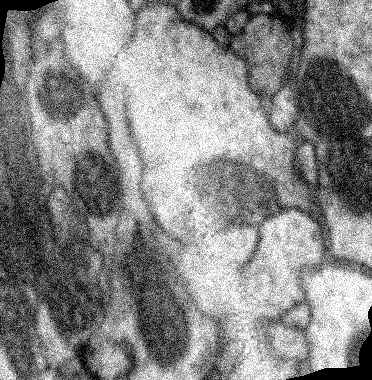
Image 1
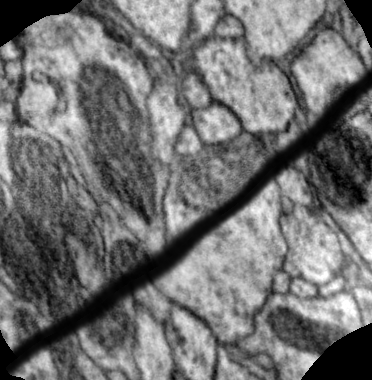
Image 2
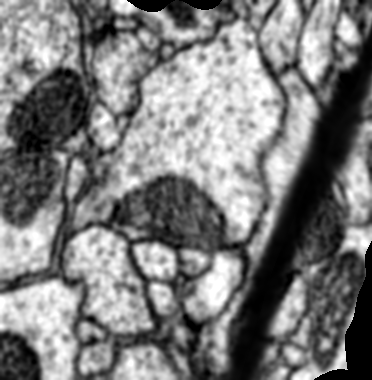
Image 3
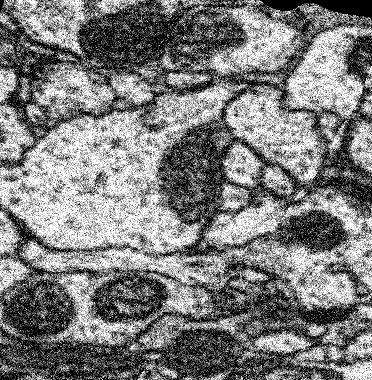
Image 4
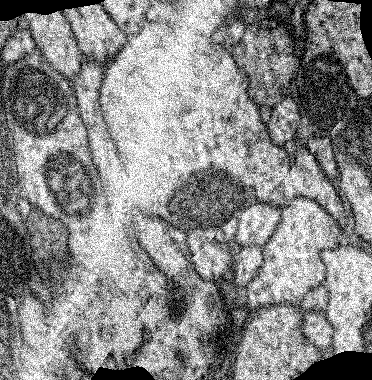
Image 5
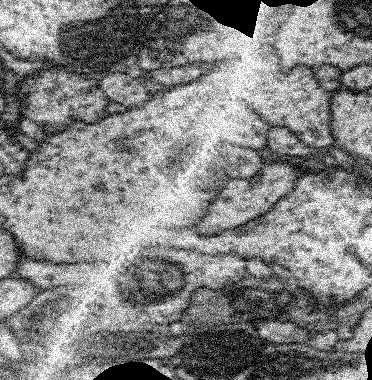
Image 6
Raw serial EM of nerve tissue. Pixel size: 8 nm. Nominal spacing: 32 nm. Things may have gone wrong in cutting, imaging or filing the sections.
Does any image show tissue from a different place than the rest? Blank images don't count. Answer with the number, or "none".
none

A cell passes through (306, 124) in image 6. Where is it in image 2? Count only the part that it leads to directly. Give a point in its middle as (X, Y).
(264, 97)

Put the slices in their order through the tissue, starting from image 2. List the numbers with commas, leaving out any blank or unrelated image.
2, 1, 3, 4, 5, 6

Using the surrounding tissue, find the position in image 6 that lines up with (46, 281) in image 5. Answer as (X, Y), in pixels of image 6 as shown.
(250, 314)

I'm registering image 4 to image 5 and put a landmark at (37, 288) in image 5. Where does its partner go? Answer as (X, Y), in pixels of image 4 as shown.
(242, 326)

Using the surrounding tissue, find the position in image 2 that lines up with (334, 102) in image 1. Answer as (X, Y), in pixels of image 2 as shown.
(342, 165)

